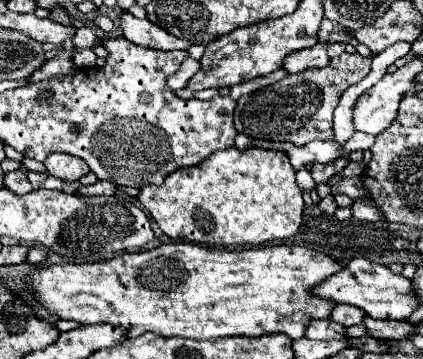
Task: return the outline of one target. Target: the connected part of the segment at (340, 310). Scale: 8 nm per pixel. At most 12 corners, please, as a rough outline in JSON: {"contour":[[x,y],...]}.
{"contour":[[346,304],[334,306],[330,320],[342,326],[360,324],[364,312]]}

